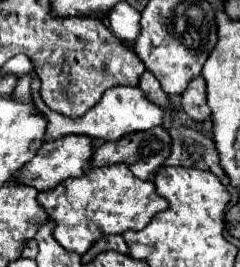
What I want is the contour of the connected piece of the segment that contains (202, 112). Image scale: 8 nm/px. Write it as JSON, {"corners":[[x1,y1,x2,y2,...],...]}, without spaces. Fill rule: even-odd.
{"corners":[[202,76,190,80,188,88,182,92,182,108,194,120,206,120,210,116,210,108,206,104,206,82]]}

